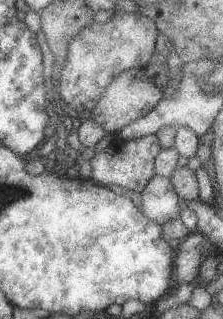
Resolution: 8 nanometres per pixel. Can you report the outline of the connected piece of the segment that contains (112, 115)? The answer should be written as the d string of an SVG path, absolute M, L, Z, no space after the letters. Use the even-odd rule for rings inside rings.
M146 68L130 69L114 77L100 97L97 107L91 111L92 118L99 122L107 132L120 132L136 119L152 112L162 101L163 90L149 76Z

